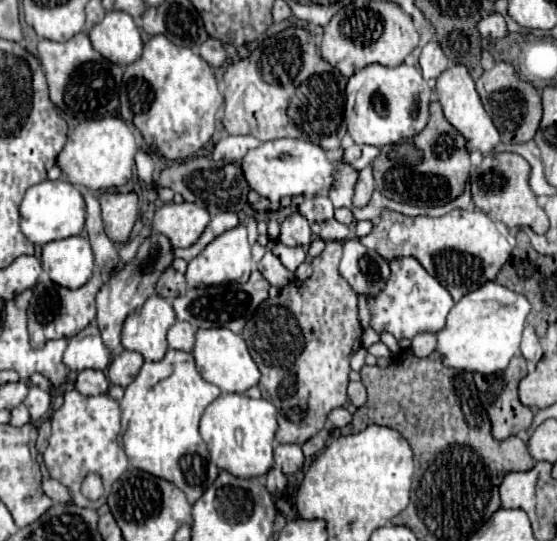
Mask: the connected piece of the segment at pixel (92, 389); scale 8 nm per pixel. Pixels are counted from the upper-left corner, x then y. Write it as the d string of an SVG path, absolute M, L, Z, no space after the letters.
M84 369L78 373L78 379L76 379L76 389L82 393L82 395L102 395L106 393L110 387L104 371L98 371L98 369Z

